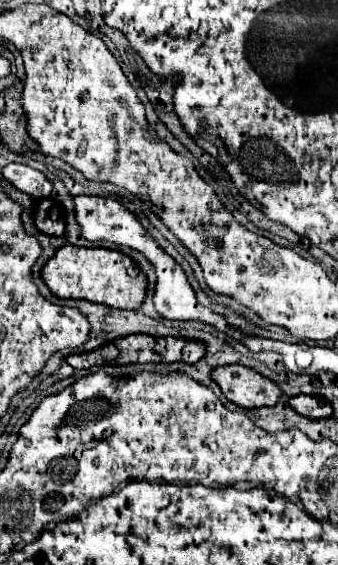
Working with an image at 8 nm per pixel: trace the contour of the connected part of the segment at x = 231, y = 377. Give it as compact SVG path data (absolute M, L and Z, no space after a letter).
M243 365L215 367L211 371L211 379L229 401L245 409L273 405L279 397L283 397L283 391L273 381Z

